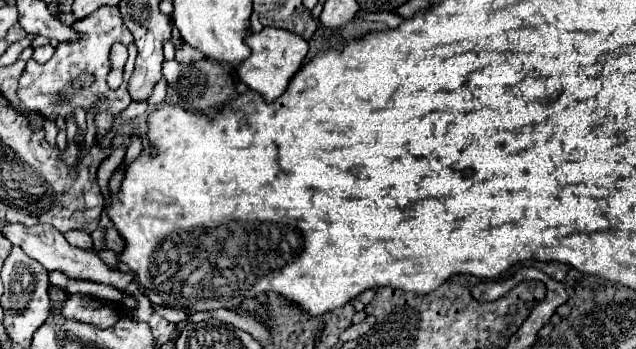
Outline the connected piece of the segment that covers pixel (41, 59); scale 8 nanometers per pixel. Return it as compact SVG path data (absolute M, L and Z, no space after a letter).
M51 44L42 45L41 47L36 47L36 49L34 49L32 58L38 61L38 63L45 63L52 57L54 51L55 48Z

